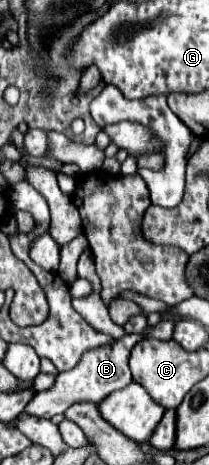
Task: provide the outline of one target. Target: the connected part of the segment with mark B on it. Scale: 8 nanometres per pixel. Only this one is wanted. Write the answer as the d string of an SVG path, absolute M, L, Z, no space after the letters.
M125 334L119 340L113 340L109 344L101 344L97 348L87 350L75 368L57 374L57 380L49 390L37 392L37 396L27 404L25 412L31 416L39 416L39 418L51 418L55 414L63 414L71 404L75 404L79 400L99 404L111 392L129 386L133 382L131 368L129 368L129 356L131 356L133 346L137 342L141 342L143 338L145 338L143 334Z

